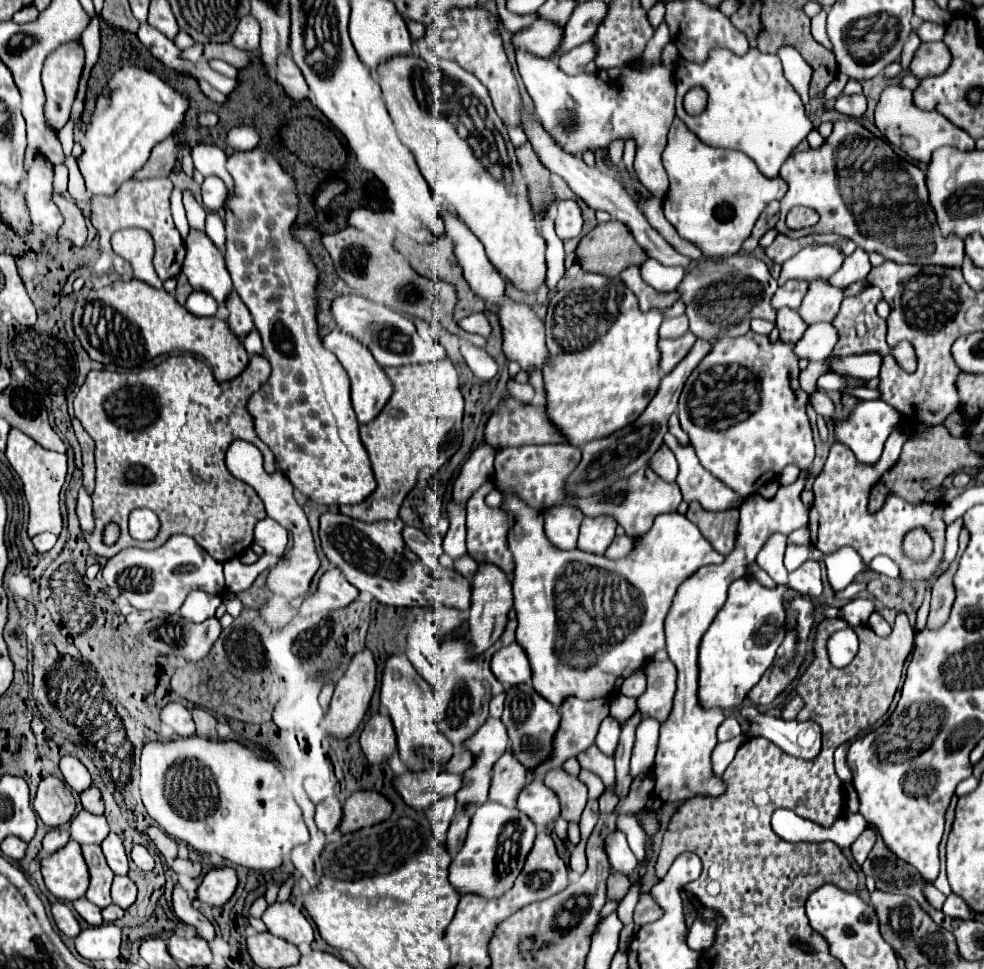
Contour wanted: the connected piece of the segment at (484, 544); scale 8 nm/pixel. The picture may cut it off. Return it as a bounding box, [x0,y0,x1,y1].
[466,494,514,576]

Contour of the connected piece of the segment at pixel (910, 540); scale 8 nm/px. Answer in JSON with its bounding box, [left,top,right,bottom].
[904,530,932,560]

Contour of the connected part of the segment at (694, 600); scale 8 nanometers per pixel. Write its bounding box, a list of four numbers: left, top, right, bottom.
[652,470,810,802]

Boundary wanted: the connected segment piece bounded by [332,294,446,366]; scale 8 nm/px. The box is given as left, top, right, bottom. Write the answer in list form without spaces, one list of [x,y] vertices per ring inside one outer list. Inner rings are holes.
[[[350,294],[350,296],[342,296],[332,304],[332,314],[336,324],[340,326],[342,332],[356,336],[362,344],[368,344],[368,348],[372,348],[376,360],[382,366],[404,366],[404,364],[422,364],[422,362],[436,362],[436,360],[444,360],[446,358],[446,350],[440,346],[440,342],[436,342],[434,338],[428,342],[424,340],[414,322],[408,320],[406,316],[370,302],[362,296]]]

